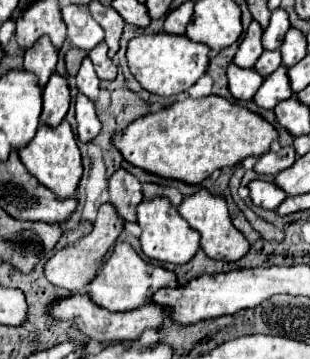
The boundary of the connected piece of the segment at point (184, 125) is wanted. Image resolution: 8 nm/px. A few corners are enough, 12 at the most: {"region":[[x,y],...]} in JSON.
{"region":[[220,96],[178,100],[112,136],[132,166],[186,184],[278,132]]}

